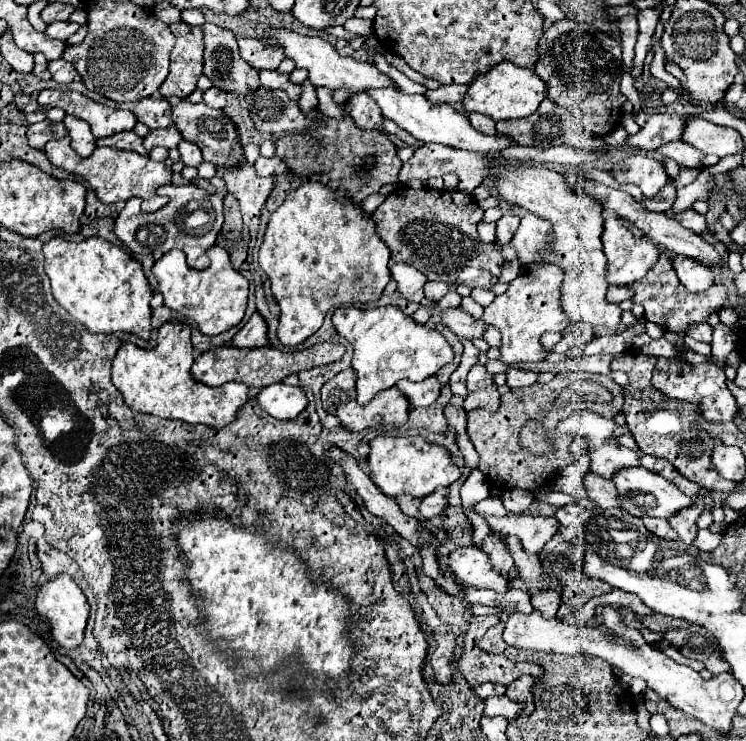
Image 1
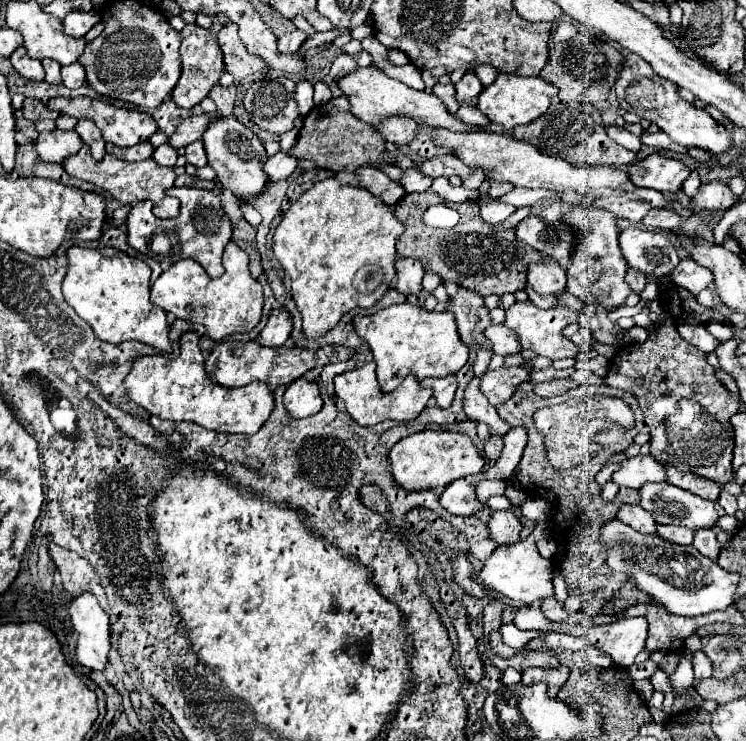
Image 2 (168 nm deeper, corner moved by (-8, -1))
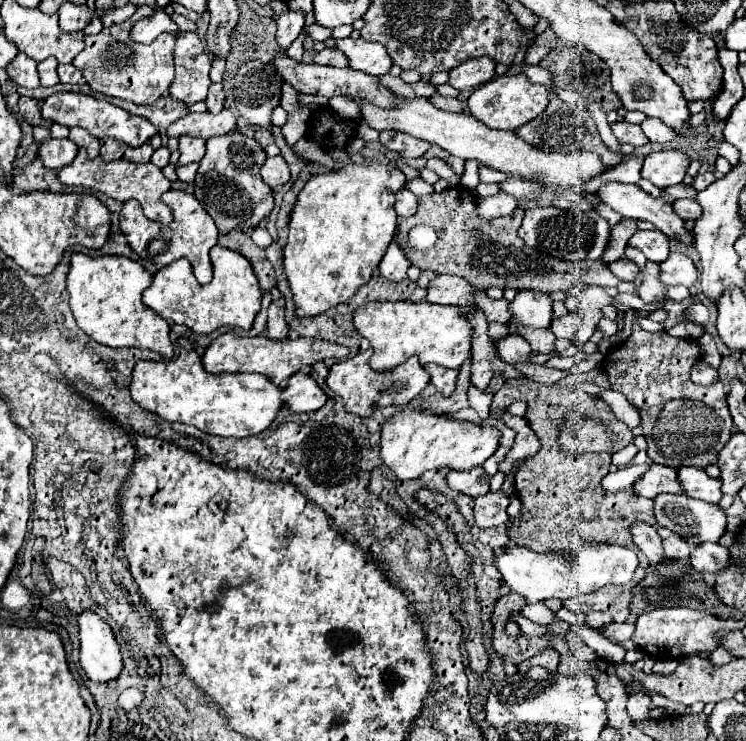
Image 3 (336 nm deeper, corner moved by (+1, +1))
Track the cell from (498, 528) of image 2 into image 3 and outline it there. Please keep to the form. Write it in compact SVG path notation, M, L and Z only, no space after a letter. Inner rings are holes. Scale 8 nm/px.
M502 490L488 492L484 496L476 496L474 498L476 526L486 530L486 528L496 528L504 524L508 520L506 508L508 508L508 496Z

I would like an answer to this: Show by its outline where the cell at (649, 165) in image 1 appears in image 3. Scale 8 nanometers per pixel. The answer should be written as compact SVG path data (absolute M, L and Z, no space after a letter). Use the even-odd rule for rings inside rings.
M660 150L646 156L642 166L642 178L648 178L658 188L676 186L686 176L690 166L688 154L680 150Z

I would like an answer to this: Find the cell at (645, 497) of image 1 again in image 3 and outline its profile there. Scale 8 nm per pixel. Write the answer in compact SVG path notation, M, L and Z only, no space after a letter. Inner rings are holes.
M660 494L654 500L656 508L656 520L660 526L670 528L672 532L680 534L684 540L692 544L704 544L704 542L718 542L726 534L726 514L720 506L708 504L704 500L696 500L690 496L674 496L674 494Z

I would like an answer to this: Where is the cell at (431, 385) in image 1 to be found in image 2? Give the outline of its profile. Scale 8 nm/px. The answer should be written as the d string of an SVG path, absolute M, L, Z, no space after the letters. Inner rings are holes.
M445 376L445 378L425 378L425 380L421 382L421 386L433 390L435 406L439 406L439 408L449 408L451 400L453 400L453 396L455 396L457 380L455 380L455 376Z

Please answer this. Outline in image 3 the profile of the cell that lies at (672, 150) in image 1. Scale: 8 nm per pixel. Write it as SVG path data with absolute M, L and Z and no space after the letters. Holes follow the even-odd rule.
M624 120L614 122L610 128L612 128L612 132L616 134L616 138L618 138L620 142L628 142L628 144L632 144L632 146L644 146L644 144L648 142L648 138L644 136L644 132L642 132L640 126L628 124L628 122L624 122Z

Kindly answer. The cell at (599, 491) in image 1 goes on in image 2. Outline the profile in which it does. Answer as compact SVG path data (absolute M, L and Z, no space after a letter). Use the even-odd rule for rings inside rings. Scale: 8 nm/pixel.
M627 504L619 508L617 518L631 528L643 532L643 534L655 534L655 522L647 510L643 510L639 504Z

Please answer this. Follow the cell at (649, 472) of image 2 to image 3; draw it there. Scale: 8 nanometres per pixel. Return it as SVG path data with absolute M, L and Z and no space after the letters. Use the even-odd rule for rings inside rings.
M654 464L646 474L642 474L634 482L634 490L642 498L654 500L658 494L686 494L680 480L678 480L678 470L670 466L658 466Z

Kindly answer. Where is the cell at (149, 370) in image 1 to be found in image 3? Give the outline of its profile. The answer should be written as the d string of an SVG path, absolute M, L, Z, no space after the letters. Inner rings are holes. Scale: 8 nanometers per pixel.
M180 338L178 344L180 356L176 360L140 360L134 368L130 384L132 398L144 410L154 412L168 422L182 422L214 436L246 438L264 432L284 405L294 413L310 413L322 408L328 400L320 386L316 386L312 377L304 372L294 374L284 389L258 374L210 376L192 344L186 338Z

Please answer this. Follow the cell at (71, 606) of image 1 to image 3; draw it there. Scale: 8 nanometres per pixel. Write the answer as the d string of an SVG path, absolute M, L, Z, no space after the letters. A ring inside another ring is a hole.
M86 610L78 616L80 626L80 664L88 678L100 684L116 680L124 668L120 644L112 628L94 612Z

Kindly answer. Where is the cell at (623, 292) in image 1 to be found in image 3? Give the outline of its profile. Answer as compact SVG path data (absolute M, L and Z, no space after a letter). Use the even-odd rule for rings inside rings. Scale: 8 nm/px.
M622 258L622 260L612 262L610 264L610 270L612 270L614 276L618 276L624 282L632 282L638 276L638 272L640 272L640 268L632 260L628 260L628 258Z

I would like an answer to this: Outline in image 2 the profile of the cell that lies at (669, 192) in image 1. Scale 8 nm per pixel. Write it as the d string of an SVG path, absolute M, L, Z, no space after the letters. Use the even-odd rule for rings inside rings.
M599 198L595 202L597 206L603 206L609 212L613 212L617 218L627 218L629 222L641 222L645 214L651 210L647 202L633 202L629 198Z

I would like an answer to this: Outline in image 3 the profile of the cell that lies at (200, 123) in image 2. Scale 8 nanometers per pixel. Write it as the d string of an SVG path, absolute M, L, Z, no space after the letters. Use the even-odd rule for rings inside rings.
M222 110L220 114L210 114L210 112L202 112L202 114L186 114L184 118L176 120L174 124L170 124L168 128L168 136L180 138L188 132L198 132L198 134L188 134L188 136L200 136L204 140L212 138L212 136L224 136L230 134L238 128L236 116L230 110Z

